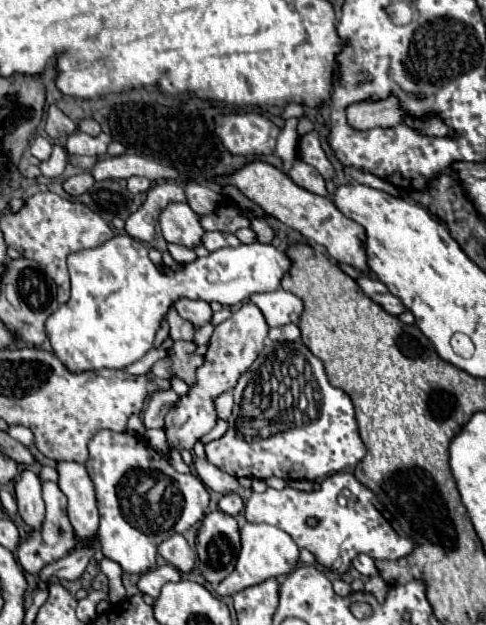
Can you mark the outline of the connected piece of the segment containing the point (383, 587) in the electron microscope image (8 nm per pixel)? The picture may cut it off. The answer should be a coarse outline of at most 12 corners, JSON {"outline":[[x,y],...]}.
{"outline":[[380,576],[366,582],[366,592],[378,602],[386,600],[388,586]]}

